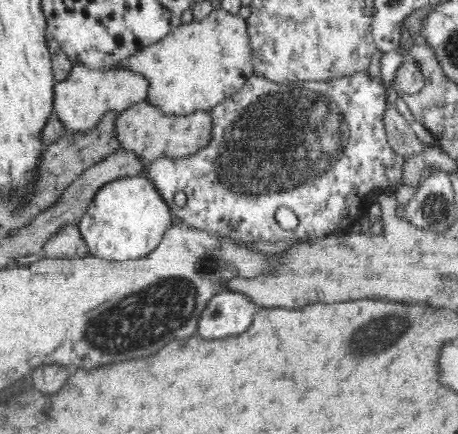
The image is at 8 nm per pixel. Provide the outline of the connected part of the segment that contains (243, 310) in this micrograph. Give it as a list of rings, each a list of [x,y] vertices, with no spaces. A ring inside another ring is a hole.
[[[224,289],[208,301],[198,331],[202,337],[209,340],[226,338],[226,335],[238,335],[252,325],[256,313],[258,307],[248,296]]]

